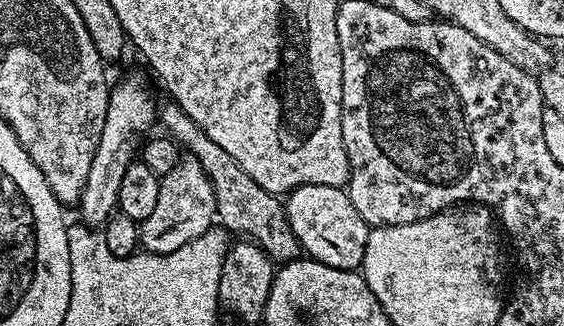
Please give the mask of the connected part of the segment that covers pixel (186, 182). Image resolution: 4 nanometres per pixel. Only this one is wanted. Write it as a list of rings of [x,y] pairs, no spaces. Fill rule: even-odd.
[[[190,156],[180,157],[170,172],[160,177],[153,216],[148,216],[139,223],[140,247],[149,254],[177,252],[181,244],[189,244],[189,240],[197,240],[197,236],[212,229],[216,218],[213,184],[209,176],[197,159]]]

